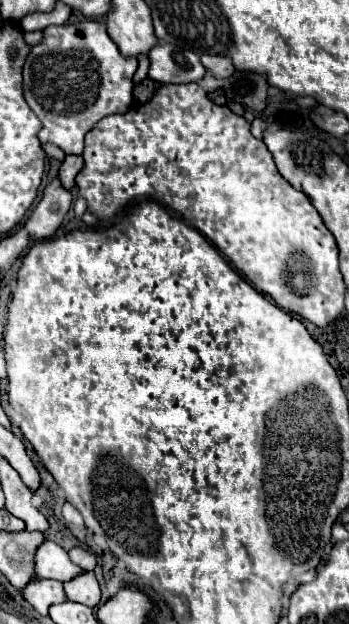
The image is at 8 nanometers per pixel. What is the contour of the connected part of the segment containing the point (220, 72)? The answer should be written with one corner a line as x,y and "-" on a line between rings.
203,56
201,62
215,78
229,78
235,72
233,62
229,62
225,56

